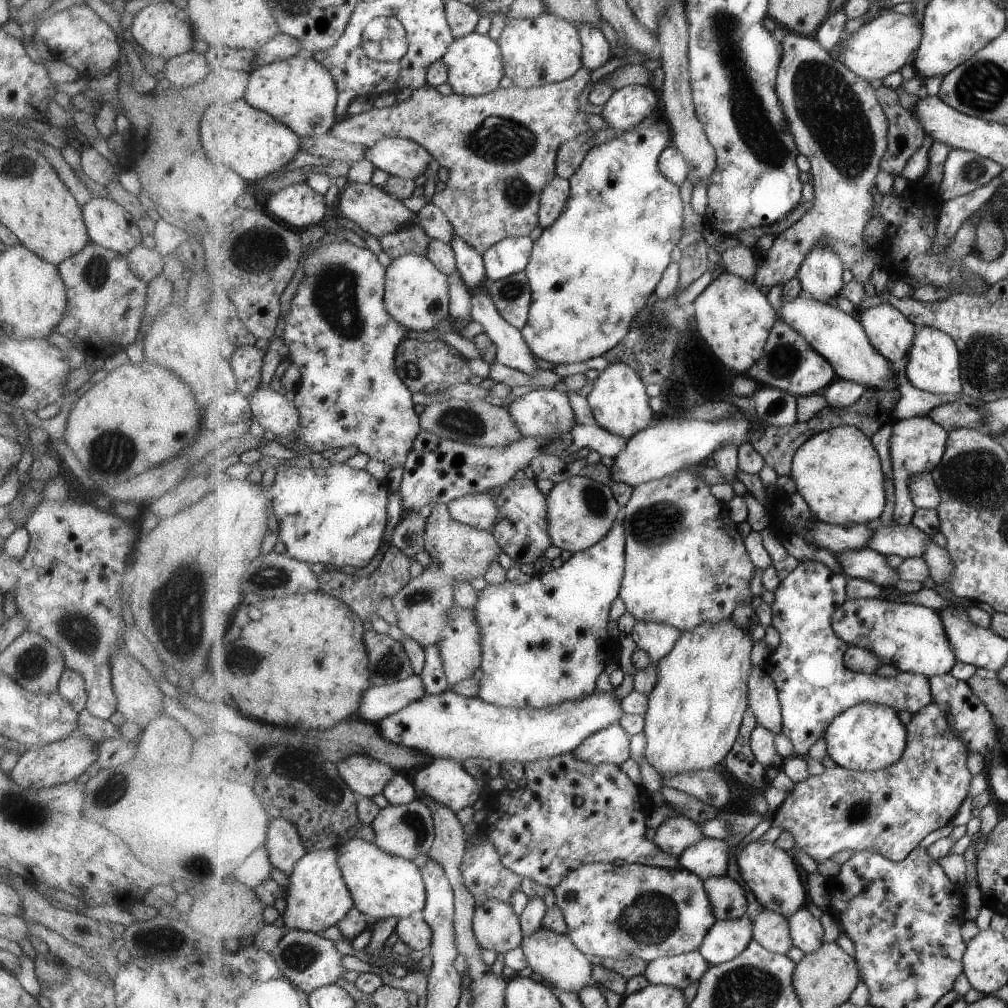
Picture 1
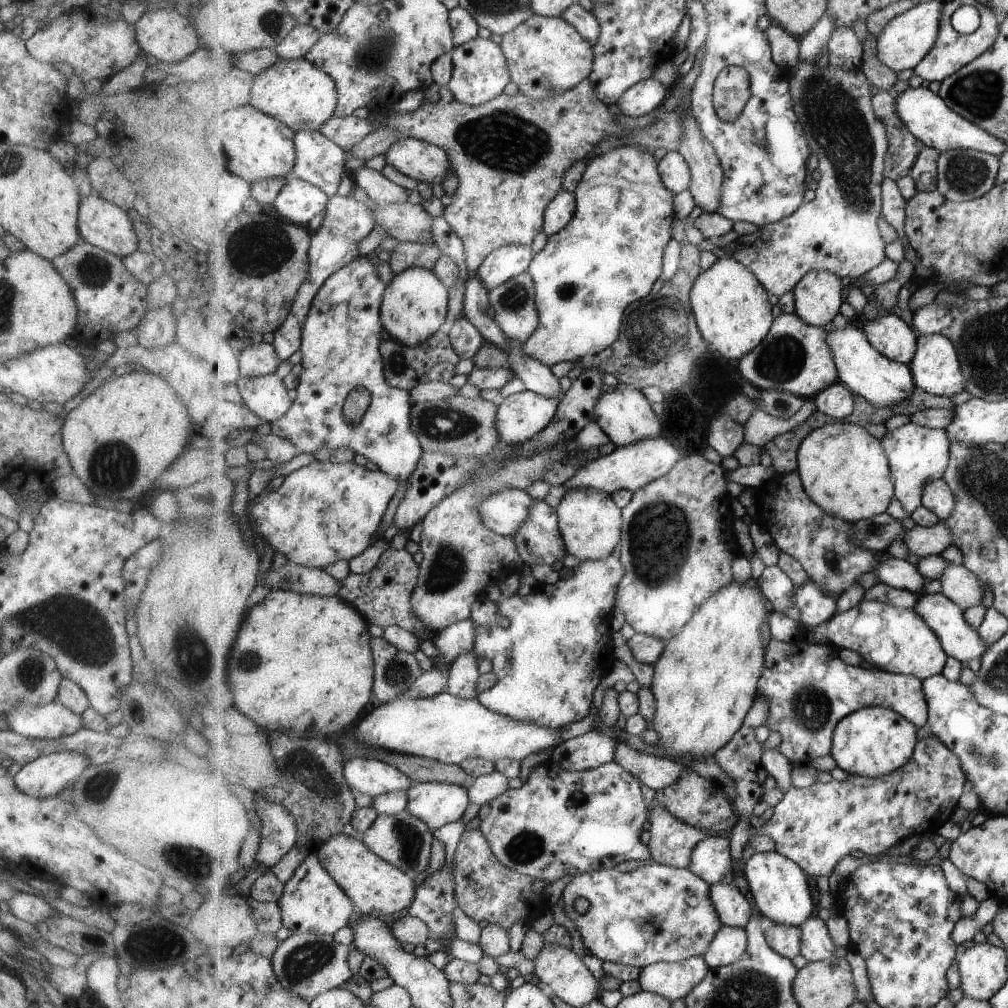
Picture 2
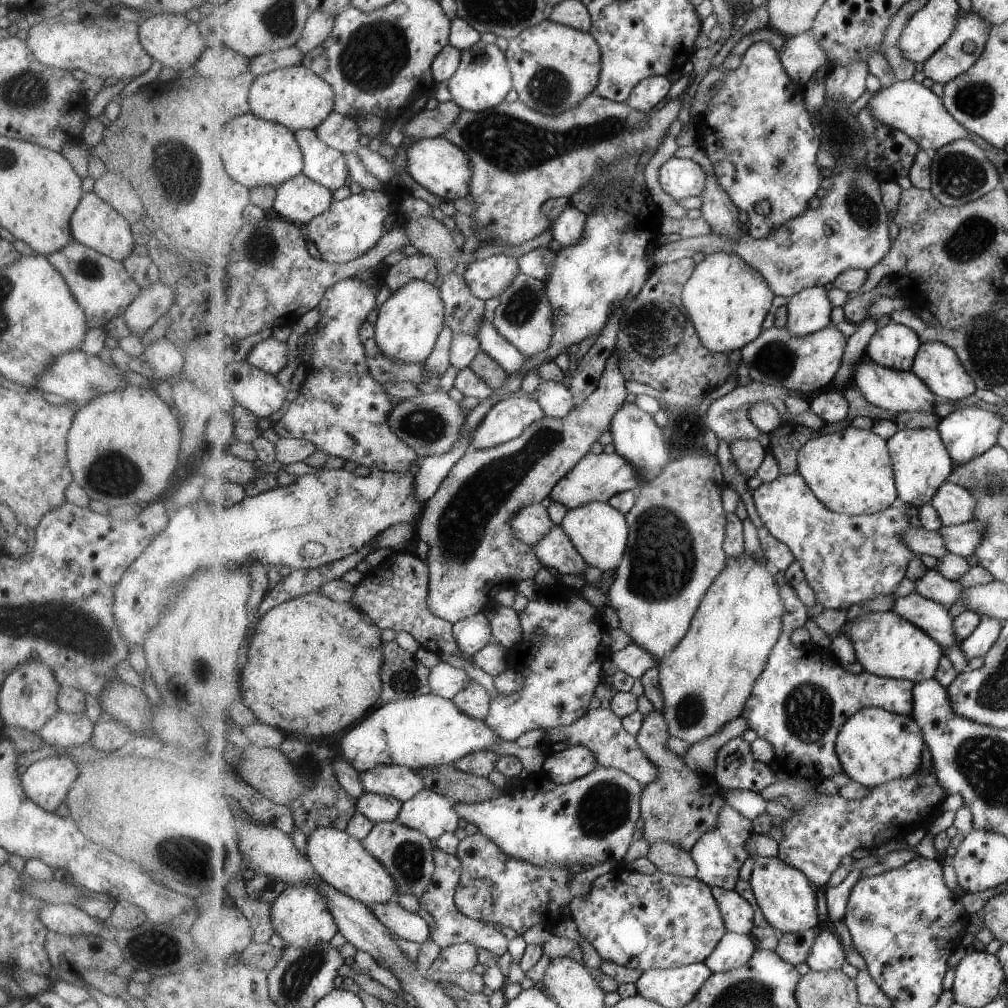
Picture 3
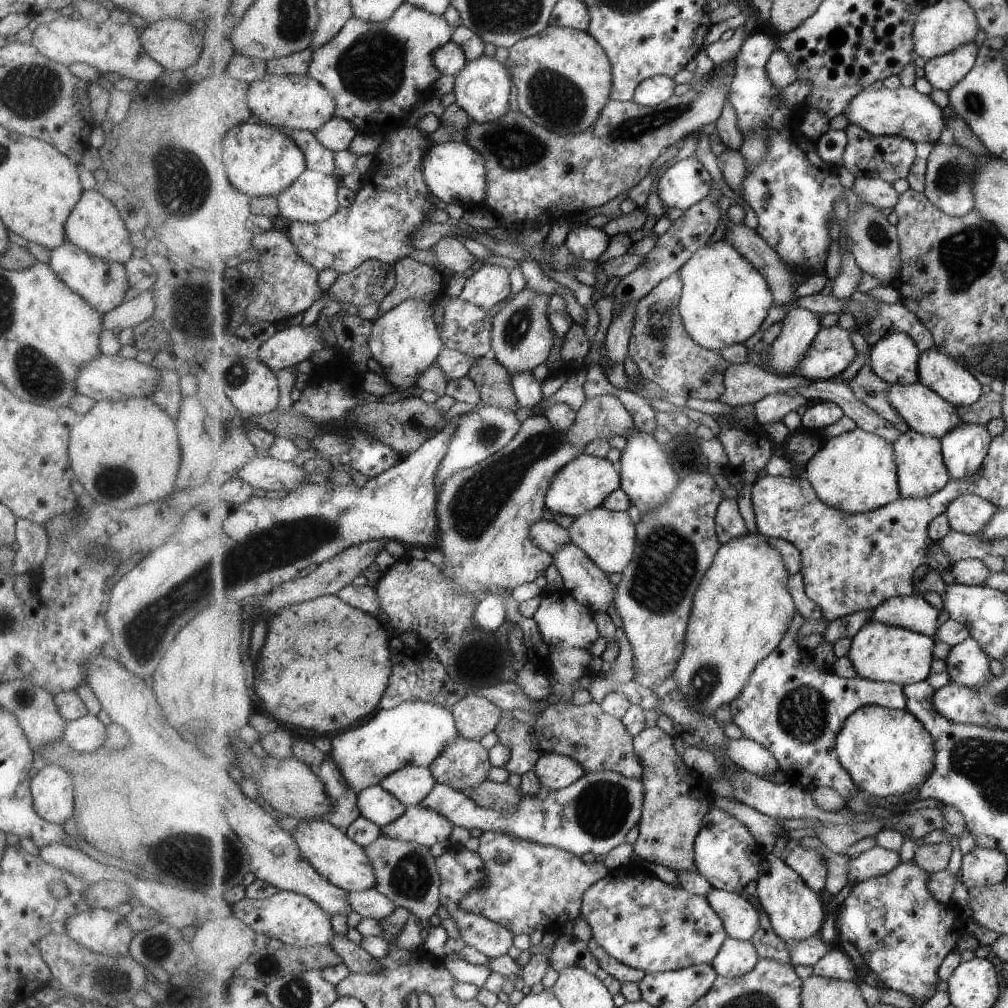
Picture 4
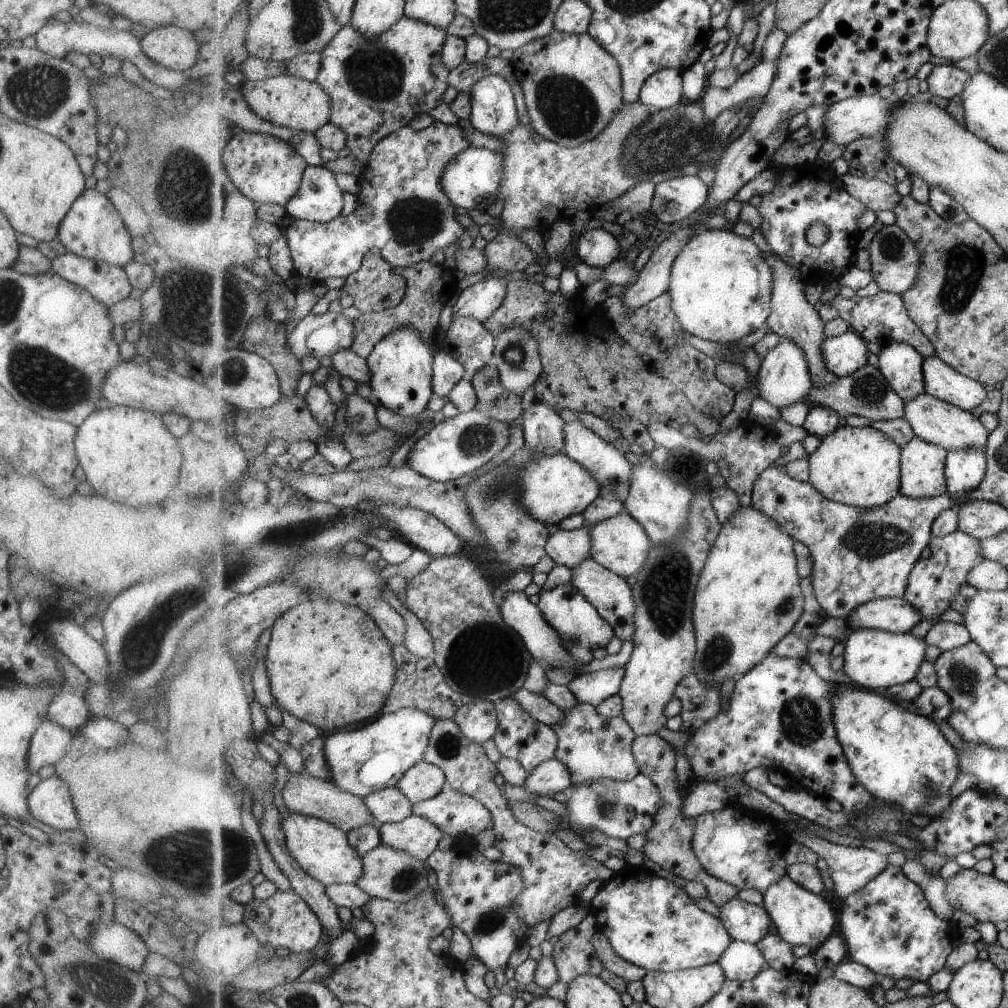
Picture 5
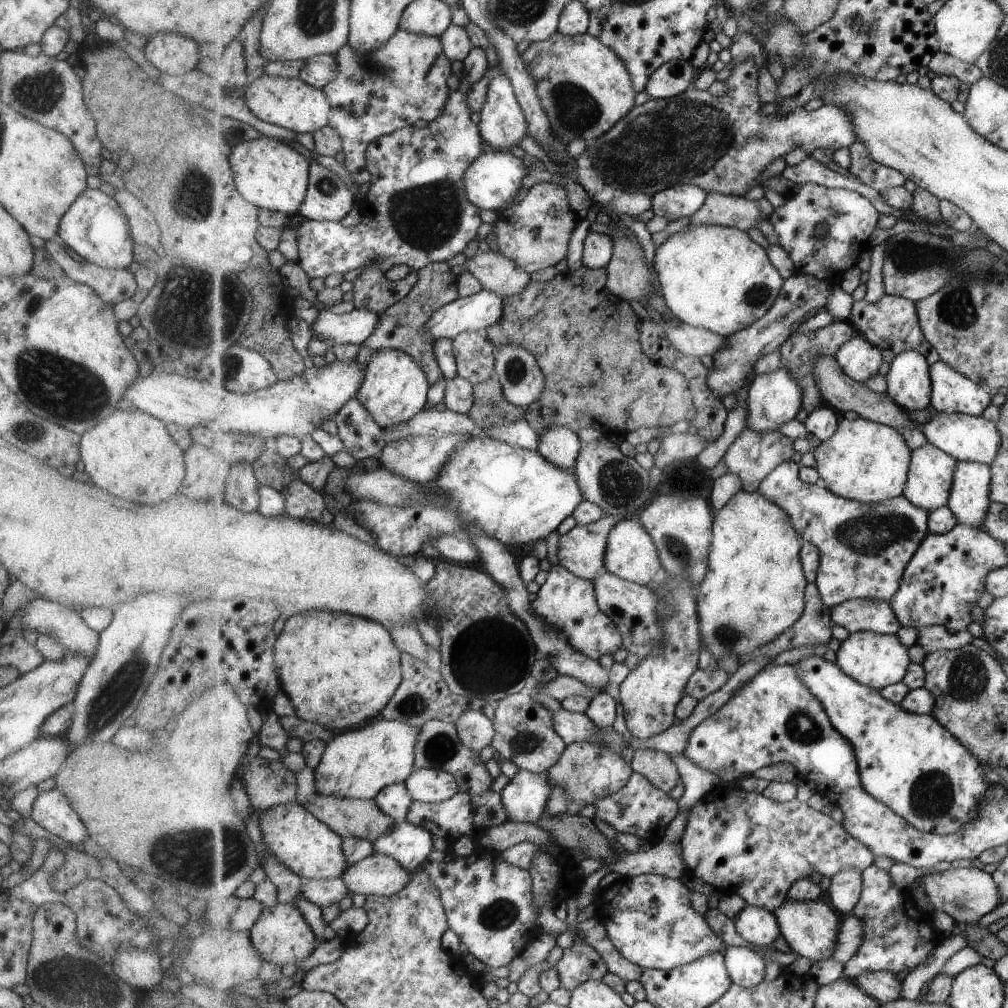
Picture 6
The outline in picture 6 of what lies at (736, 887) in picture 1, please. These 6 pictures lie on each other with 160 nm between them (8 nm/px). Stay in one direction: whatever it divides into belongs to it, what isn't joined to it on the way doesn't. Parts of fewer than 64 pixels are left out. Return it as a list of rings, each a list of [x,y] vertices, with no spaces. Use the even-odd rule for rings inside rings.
[[[747,905],[734,920],[738,934],[751,944],[771,947],[782,936],[780,920],[769,909]]]

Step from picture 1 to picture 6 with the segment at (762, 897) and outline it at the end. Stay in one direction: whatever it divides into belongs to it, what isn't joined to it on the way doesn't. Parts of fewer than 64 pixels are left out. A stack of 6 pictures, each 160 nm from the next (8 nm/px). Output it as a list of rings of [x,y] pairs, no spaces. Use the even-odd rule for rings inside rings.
[[[788,899],[774,912],[780,920],[782,936],[791,947],[792,951],[800,956],[807,957],[812,963],[828,961],[836,953],[840,940],[841,916],[825,900],[794,901]]]

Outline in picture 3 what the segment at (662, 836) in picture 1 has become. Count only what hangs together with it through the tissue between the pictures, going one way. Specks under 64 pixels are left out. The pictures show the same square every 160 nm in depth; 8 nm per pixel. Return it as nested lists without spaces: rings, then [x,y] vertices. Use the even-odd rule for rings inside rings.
[[[661,841],[650,846],[647,858],[663,873],[695,878],[699,872],[691,851],[669,841]]]

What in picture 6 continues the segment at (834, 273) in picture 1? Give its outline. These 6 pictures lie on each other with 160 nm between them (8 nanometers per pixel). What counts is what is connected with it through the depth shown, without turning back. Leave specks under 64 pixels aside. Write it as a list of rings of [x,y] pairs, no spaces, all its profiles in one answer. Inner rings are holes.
[[[786,366],[771,374],[757,375],[748,391],[748,419],[746,423],[747,427],[758,433],[778,431],[785,422],[791,422],[801,412],[804,389]]]

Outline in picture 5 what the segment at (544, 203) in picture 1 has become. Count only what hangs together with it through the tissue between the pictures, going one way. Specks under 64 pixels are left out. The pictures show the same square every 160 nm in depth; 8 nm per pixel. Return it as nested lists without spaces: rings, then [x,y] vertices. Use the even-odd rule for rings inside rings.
[[[585,230],[578,238],[576,252],[581,262],[605,269],[618,260],[620,246],[618,238],[605,230]]]

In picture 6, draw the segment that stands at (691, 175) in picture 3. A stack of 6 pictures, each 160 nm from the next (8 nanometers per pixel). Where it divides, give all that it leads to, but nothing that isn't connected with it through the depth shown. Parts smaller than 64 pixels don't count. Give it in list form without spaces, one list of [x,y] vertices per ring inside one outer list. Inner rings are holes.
[[[680,184],[667,187],[653,197],[653,214],[676,220],[693,216],[708,200],[708,192],[697,185]]]

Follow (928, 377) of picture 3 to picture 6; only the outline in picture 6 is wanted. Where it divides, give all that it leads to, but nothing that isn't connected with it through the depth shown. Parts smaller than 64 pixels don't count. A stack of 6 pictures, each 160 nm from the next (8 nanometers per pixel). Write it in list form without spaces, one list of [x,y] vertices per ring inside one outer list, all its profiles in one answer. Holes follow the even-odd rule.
[[[945,361],[932,365],[932,404],[937,412],[980,417],[991,404],[989,388],[961,374]]]

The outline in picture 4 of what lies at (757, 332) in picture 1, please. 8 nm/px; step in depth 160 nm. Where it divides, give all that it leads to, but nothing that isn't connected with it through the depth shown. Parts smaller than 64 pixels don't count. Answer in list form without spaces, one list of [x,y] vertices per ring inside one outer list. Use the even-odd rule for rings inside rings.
[[[725,238],[702,246],[683,265],[680,277],[684,282],[680,311],[686,329],[701,346],[712,351],[749,340],[774,306],[774,296],[764,274]]]

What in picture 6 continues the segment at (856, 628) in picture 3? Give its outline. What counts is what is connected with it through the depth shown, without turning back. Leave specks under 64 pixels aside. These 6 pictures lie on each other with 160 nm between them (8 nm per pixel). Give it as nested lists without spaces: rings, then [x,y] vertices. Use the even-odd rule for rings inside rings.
[[[857,631],[841,645],[837,652],[836,663],[845,674],[857,680],[858,683],[870,686],[878,691],[898,683],[907,674],[911,664],[910,652],[899,640],[897,633],[884,635],[873,631]]]

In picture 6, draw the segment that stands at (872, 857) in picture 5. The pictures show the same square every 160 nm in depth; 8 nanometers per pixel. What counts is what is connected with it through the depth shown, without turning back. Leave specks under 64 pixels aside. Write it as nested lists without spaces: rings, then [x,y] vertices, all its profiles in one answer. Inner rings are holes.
[[[856,867],[840,870],[832,878],[830,898],[839,913],[849,914],[857,906],[864,887],[863,871]]]

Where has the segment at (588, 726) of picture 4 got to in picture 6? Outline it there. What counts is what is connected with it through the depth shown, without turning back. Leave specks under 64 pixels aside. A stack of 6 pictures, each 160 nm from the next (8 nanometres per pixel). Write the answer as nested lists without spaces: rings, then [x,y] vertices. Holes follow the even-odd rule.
[[[604,735],[568,744],[560,761],[548,770],[553,790],[546,810],[552,815],[577,815],[587,804],[621,790],[630,781],[634,768],[621,753],[604,740]]]

